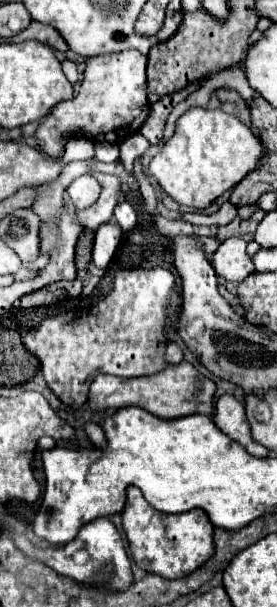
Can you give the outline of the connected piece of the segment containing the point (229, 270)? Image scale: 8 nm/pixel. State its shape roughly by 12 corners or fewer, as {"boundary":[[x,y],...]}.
{"boundary":[[228,238],[212,256],[218,276],[242,282],[254,272],[246,242]]}

